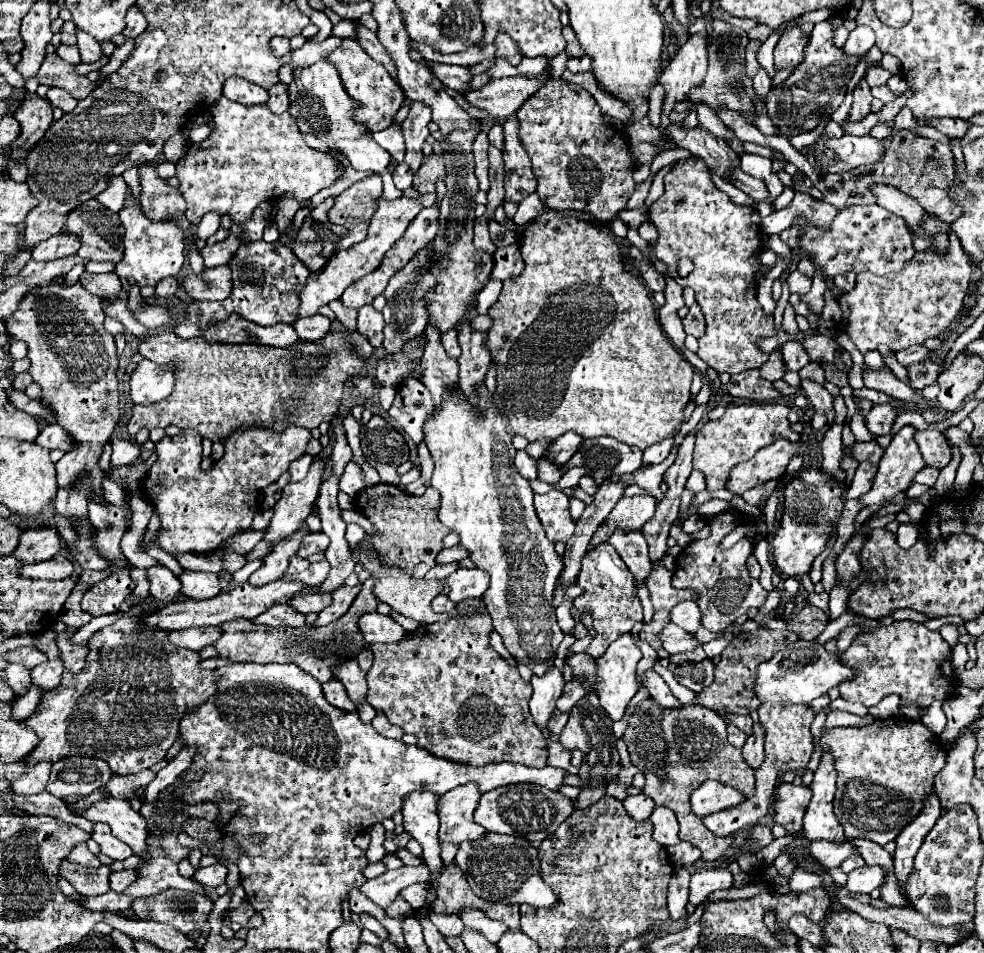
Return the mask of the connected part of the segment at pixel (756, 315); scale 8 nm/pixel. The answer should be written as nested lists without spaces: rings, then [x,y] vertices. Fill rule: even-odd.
[[[688,158],[680,160],[666,176],[664,176],[664,186],[666,192],[648,208],[648,220],[656,226],[658,238],[650,242],[650,250],[642,252],[644,258],[654,258],[664,262],[668,266],[668,276],[674,278],[680,286],[692,288],[696,294],[696,302],[704,314],[706,320],[706,332],[700,340],[700,350],[698,356],[718,374],[740,374],[742,370],[748,368],[760,368],[766,360],[768,354],[758,348],[760,338],[772,338],[776,336],[776,326],[774,318],[764,316],[762,306],[756,300],[756,278],[764,276],[770,272],[768,266],[762,266],[758,262],[762,254],[762,226],[760,226],[760,216],[754,208],[750,206],[738,206],[730,200],[728,194],[720,192],[708,174],[708,166],[702,158]],[[678,258],[690,258],[694,262],[694,272],[688,278],[680,278],[676,268],[678,268]]]

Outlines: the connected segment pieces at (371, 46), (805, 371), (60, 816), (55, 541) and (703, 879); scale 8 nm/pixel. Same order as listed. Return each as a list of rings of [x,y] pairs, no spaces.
[[[360,24],[360,26],[358,26],[358,42],[360,42],[360,46],[362,46],[374,60],[378,60],[378,62],[386,68],[386,72],[392,72],[394,80],[398,82],[396,72],[394,72],[394,60],[390,60],[390,54],[386,52],[386,48],[382,48],[380,40],[376,38],[376,32],[372,32],[372,30],[368,30],[366,26]]]
[[[810,362],[808,366],[804,366],[804,368],[800,370],[800,376],[802,376],[802,378],[808,378],[808,380],[814,380],[814,382],[818,382],[818,384],[824,384],[824,382],[826,382],[824,370],[822,370],[820,364],[816,364],[816,362]]]
[[[40,792],[40,794],[34,794],[34,796],[16,796],[16,794],[12,794],[12,796],[14,796],[14,802],[22,810],[26,810],[28,814],[52,816],[56,820],[62,820],[66,824],[74,824],[74,826],[86,830],[88,834],[92,834],[92,824],[86,818],[72,814],[60,798],[56,798],[56,796],[48,794],[48,792]]]
[[[48,526],[48,532],[42,530],[22,532],[14,556],[24,564],[34,564],[34,562],[44,562],[48,558],[54,558],[60,552],[60,548],[62,546],[60,546],[58,532],[52,526]]]
[[[702,868],[692,874],[690,902],[698,906],[708,898],[708,894],[722,890],[722,888],[730,888],[730,886],[732,886],[732,874],[726,868],[714,868],[714,870]]]

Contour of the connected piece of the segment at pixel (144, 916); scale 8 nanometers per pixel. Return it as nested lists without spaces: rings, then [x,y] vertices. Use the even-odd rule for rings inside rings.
[[[164,890],[158,896],[142,898],[132,904],[132,912],[140,920],[172,924],[180,932],[190,934],[208,922],[212,902],[200,894],[184,890]]]

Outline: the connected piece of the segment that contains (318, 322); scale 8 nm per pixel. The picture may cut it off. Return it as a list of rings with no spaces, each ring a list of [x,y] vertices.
[[[316,314],[316,316],[310,316],[310,318],[302,318],[298,322],[294,322],[294,330],[296,334],[306,340],[306,342],[314,342],[314,340],[320,340],[322,336],[328,334],[330,330],[330,320],[322,314]]]

